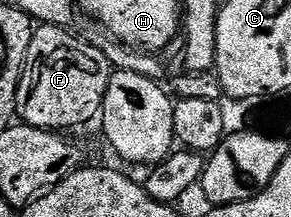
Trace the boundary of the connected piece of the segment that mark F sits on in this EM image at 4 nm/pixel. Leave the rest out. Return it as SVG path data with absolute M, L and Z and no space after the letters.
M40 25L33 30L30 49L26 49L24 68L20 74L20 84L16 90L16 115L21 124L29 127L42 127L46 131L63 132L64 127L80 127L101 114L106 97L108 82L113 66L104 56L99 46L91 47L72 36L71 30L62 27Z

